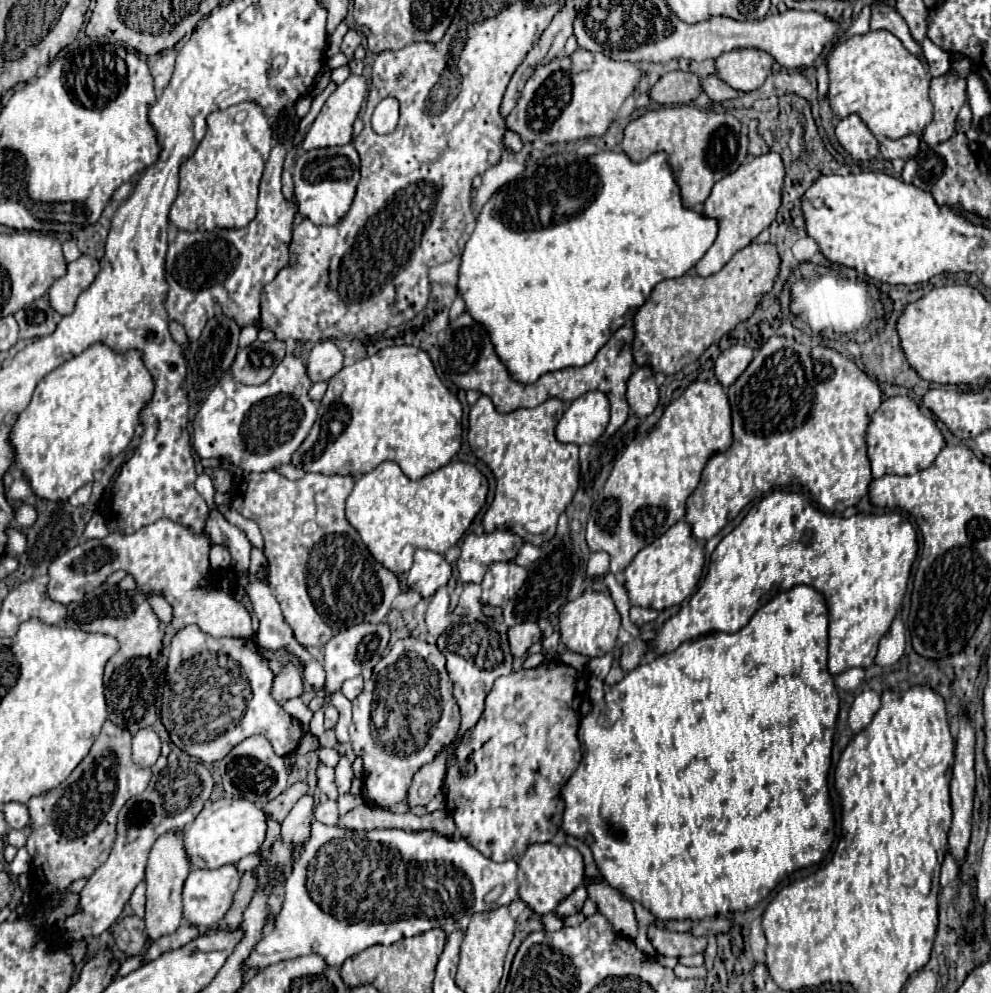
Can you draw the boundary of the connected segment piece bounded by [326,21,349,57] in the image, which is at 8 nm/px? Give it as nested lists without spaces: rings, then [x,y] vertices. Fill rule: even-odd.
[[[342,21],[335,31],[328,37],[328,43],[326,48],[326,56],[331,57],[336,53],[340,52],[340,46],[343,40],[343,37],[348,32],[349,27],[344,21]]]

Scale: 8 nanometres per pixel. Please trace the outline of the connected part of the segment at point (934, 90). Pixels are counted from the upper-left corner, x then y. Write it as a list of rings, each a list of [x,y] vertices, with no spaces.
[[[960,59],[952,65],[950,73],[942,77],[934,77],[930,83],[930,101],[934,105],[934,119],[924,129],[924,141],[934,147],[952,137],[956,115],[960,107],[966,103],[966,77],[970,73],[970,61]]]

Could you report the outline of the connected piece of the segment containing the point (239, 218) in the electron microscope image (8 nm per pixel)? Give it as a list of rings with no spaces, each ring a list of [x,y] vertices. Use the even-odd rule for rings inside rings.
[[[244,101],[234,107],[214,111],[208,115],[208,131],[194,155],[182,163],[180,167],[180,193],[170,209],[170,221],[178,229],[194,231],[194,229],[240,229],[246,227],[256,217],[258,205],[258,185],[270,157],[272,149],[272,127],[264,115],[264,109],[258,103]]]

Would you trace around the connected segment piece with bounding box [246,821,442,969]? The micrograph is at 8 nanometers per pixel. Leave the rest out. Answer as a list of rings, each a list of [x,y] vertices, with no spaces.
[[[312,821],[312,837],[306,843],[306,849],[300,855],[298,863],[294,865],[292,875],[286,879],[286,885],[284,885],[286,887],[286,899],[284,899],[282,911],[276,915],[274,921],[268,919],[268,923],[264,927],[264,937],[256,945],[252,955],[248,957],[246,967],[264,969],[264,967],[274,965],[278,961],[296,959],[296,957],[310,955],[310,953],[318,953],[326,959],[328,965],[340,967],[348,957],[358,955],[360,951],[372,947],[376,943],[392,945],[398,939],[416,937],[416,935],[422,935],[434,927],[442,927],[442,921],[422,921],[422,917],[410,917],[410,921],[394,921],[394,925],[350,925],[350,919],[334,919],[334,915],[324,913],[310,899],[310,895],[306,891],[306,867],[314,859],[314,851],[318,851],[320,845],[324,845],[326,841],[330,841],[334,837],[341,837],[343,830],[338,825],[328,827],[328,825],[322,825],[318,821]]]

